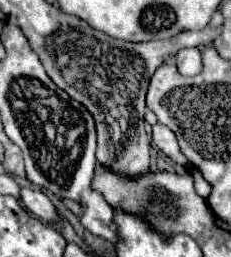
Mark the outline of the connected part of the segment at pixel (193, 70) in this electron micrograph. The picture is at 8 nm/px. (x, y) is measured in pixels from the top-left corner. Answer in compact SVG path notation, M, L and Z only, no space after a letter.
M181 49L177 53L177 69L181 71L181 75L197 75L201 67L199 49Z

